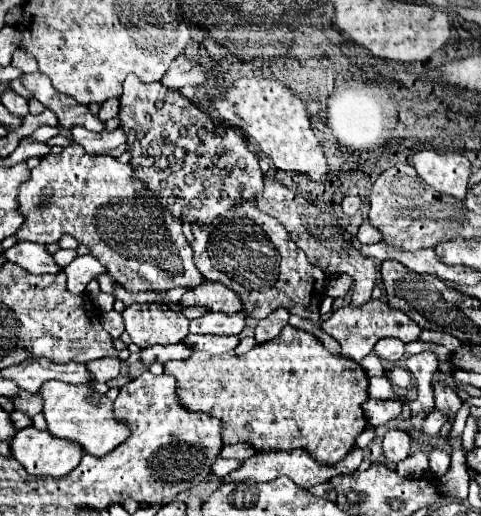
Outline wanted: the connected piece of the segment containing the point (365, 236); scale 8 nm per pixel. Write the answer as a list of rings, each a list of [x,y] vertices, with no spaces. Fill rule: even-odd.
[[[363,221],[357,231],[357,239],[359,239],[359,243],[377,243],[377,241],[381,241],[381,233],[369,221]]]

